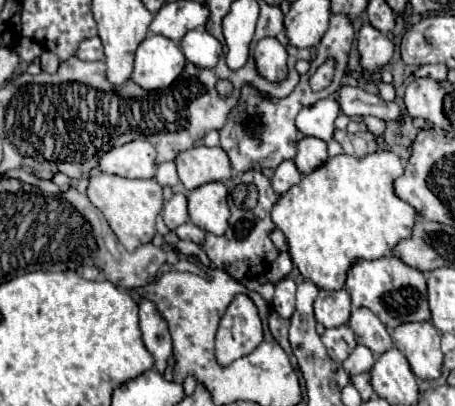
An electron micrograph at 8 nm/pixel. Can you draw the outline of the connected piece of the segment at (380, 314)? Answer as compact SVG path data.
M385 256L379 260L357 260L345 284L353 306L369 308L389 330L403 322L425 322L431 318L427 306L427 278L421 270L415 270L401 262L397 256Z

